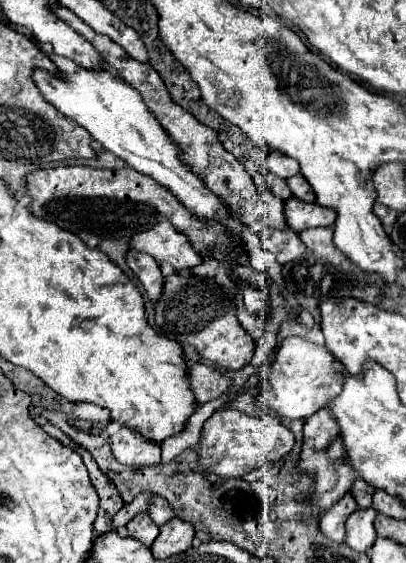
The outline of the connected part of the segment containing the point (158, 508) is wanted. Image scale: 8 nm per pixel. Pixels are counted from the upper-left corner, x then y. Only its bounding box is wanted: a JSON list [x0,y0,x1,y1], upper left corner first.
[148,496,176,526]

